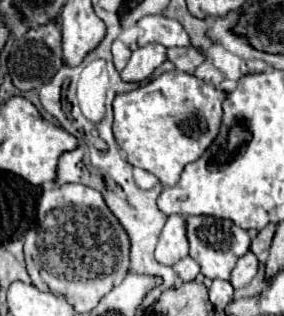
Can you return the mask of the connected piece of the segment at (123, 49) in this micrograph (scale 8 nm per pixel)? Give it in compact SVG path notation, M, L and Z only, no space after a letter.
M116 39L114 43L112 43L112 61L114 61L114 67L118 69L118 71L122 71L124 69L124 65L126 65L126 61L130 59L130 49L120 41L120 39Z

